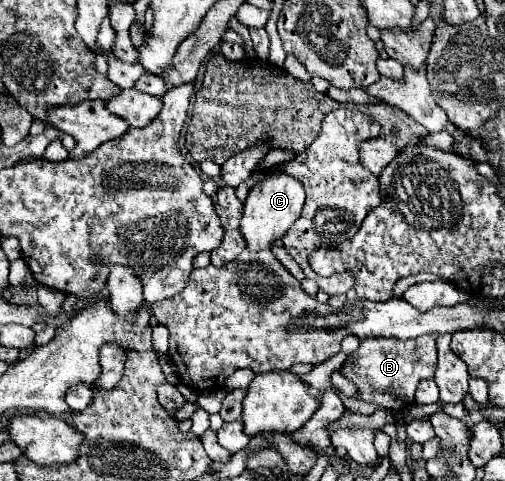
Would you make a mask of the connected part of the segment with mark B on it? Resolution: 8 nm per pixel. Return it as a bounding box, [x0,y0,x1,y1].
[340,334,437,410]

